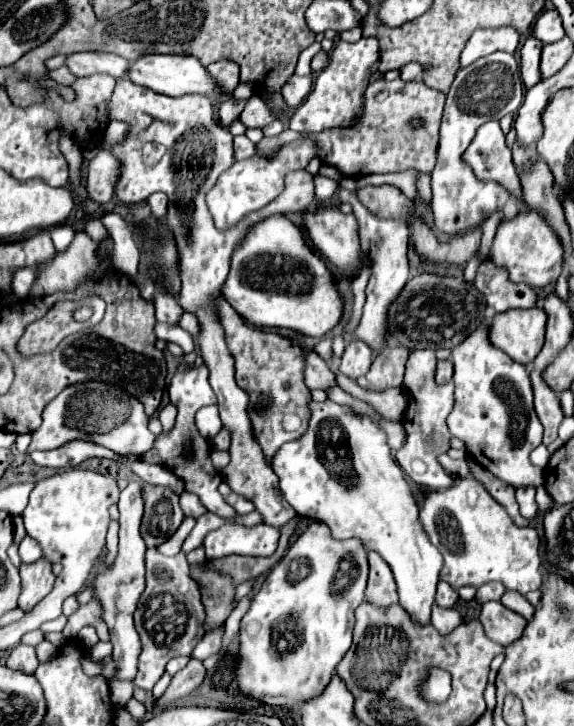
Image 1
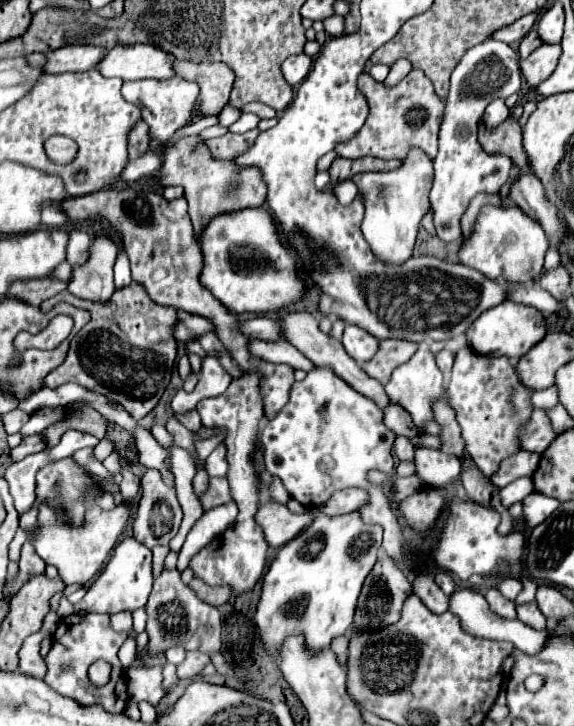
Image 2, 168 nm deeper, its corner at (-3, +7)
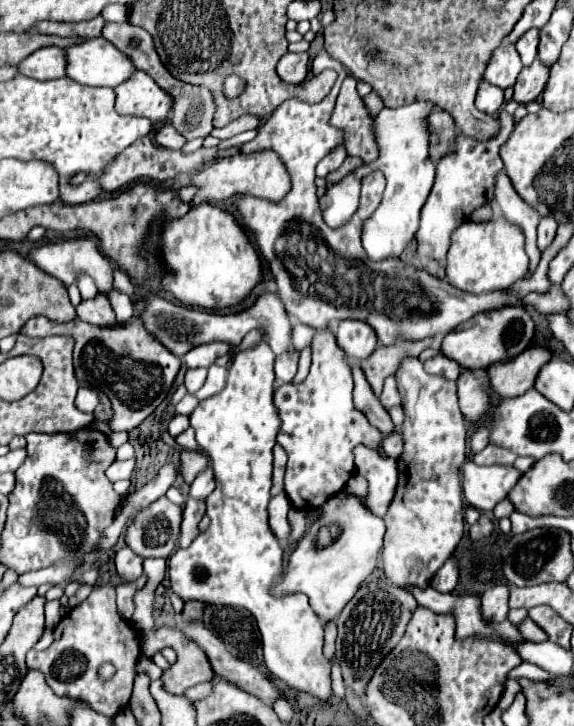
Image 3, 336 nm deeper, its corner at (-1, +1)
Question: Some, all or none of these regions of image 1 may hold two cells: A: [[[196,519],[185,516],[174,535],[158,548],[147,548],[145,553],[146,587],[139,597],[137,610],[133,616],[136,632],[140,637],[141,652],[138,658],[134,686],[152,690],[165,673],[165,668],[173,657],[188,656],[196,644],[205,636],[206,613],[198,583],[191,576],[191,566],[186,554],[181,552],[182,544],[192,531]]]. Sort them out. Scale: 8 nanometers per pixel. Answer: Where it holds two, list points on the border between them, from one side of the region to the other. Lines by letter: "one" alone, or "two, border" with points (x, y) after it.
A: two, border (157, 548), (160, 553), (165, 555), (181, 552)

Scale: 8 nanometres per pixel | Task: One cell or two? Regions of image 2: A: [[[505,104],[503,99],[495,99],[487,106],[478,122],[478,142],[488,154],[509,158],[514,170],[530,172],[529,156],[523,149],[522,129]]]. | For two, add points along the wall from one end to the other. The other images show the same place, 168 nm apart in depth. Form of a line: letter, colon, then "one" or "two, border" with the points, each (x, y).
A: two, border (510, 114), (496, 127), (487, 128), (481, 120)

